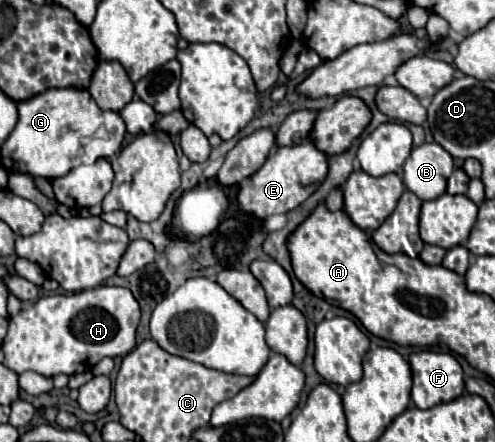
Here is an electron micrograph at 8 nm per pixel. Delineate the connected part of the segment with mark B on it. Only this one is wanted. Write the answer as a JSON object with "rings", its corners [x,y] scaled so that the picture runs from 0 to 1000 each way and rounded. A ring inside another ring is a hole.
{"rings":[[[855,324],[818,364],[814,414],[851,455],[883,450],[899,437],[911,391],[915,355],[887,324]]]}

